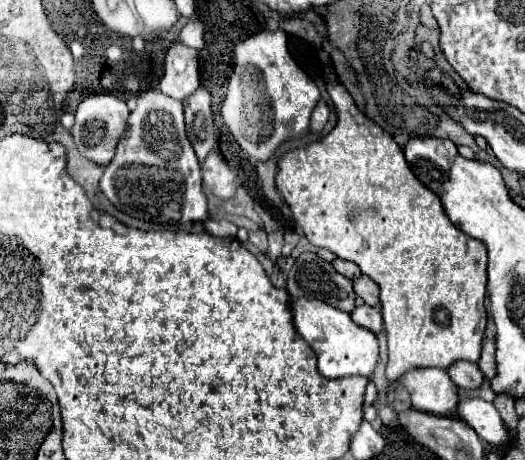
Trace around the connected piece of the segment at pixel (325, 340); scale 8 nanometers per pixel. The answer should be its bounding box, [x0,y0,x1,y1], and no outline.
[291,299,379,379]

